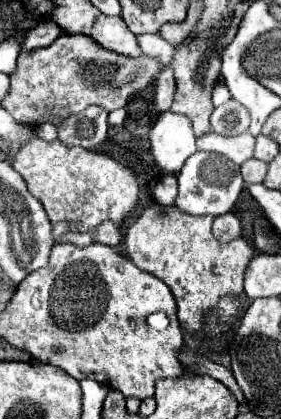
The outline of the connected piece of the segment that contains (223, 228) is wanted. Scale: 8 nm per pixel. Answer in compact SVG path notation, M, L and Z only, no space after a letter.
M231 212L223 214L223 216L217 216L215 222L213 222L213 236L223 244L239 238L241 236L239 218L235 214L231 214Z

